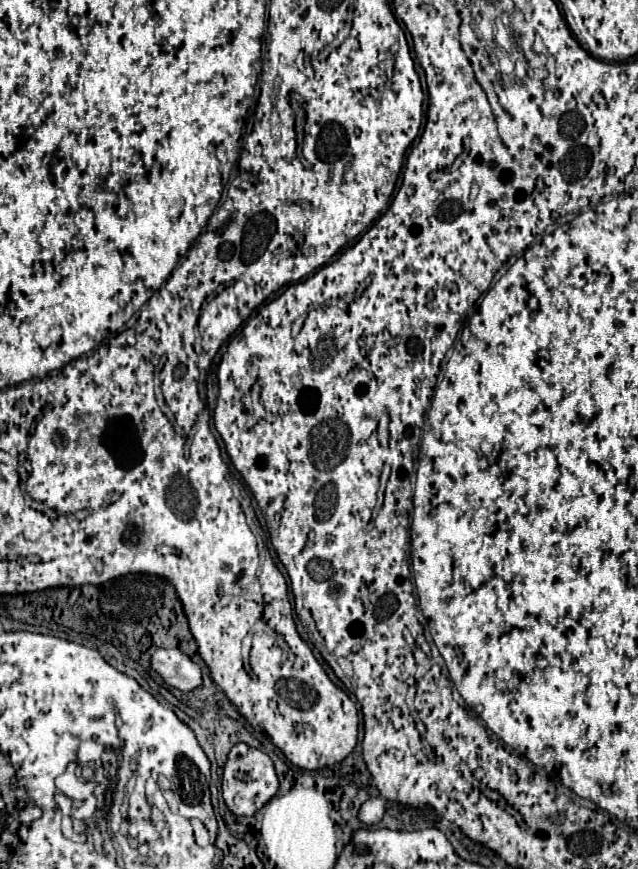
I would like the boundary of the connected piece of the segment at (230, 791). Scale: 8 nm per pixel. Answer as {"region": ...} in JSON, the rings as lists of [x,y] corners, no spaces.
{"region":[[[237,743],[229,751],[229,759],[223,767],[223,781],[221,781],[221,793],[225,799],[225,805],[233,815],[255,815],[275,793],[279,791],[279,779],[275,773],[275,765],[269,755],[263,751],[249,747],[245,743]]]}

